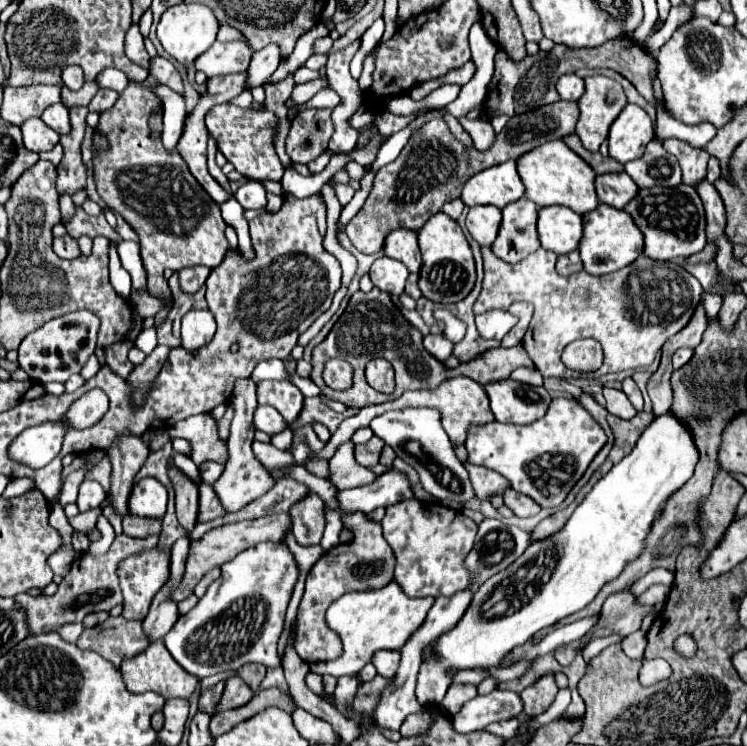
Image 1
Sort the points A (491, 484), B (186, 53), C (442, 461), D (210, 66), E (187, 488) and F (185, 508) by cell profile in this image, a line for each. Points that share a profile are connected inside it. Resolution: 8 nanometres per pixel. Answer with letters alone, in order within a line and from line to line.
A
B
C
D
E F

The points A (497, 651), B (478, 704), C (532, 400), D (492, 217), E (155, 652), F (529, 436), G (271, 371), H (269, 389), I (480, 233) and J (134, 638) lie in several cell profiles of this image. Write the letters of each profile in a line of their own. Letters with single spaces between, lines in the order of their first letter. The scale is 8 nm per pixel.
A
B
C
D I
E
F
G
H
J

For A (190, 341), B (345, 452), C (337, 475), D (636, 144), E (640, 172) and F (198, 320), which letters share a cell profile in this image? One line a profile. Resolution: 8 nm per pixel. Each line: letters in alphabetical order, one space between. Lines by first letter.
A F
B C
D
E

